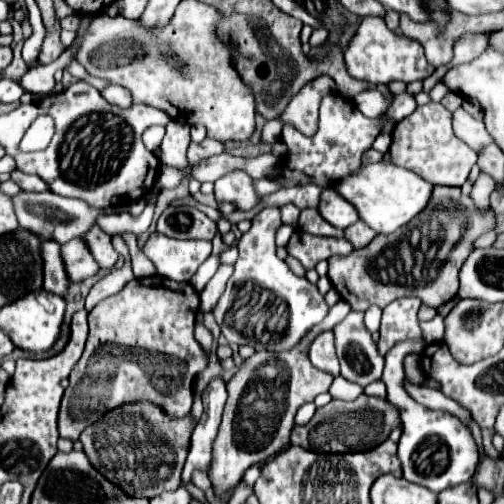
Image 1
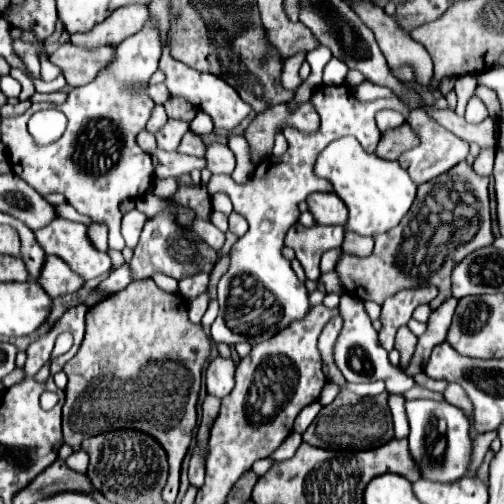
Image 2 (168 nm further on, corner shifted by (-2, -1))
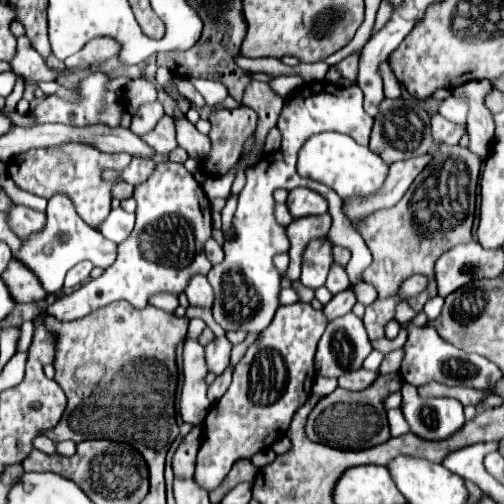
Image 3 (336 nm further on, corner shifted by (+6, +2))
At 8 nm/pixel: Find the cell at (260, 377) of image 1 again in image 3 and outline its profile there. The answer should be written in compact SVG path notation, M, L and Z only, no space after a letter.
M309 303L278 307L268 329L264 329L260 339L248 347L246 355L236 365L232 385L224 397L212 405L204 421L206 437L198 451L194 473L200 485L206 489L218 487L240 457L252 457L286 435L294 413L312 391L316 377L314 353L326 325L326 315L312 309Z

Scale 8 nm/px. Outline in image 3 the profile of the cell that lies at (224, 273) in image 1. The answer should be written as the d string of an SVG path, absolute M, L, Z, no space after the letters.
M192 319L190 329L188 329L188 339L184 343L184 385L182 385L182 395L180 395L180 417L186 423L200 425L204 423L210 401L206 397L208 385L206 385L206 359L204 359L204 347L196 341L200 331L204 329L204 321Z

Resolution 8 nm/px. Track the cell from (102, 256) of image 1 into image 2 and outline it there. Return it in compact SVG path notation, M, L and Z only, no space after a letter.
M60 218L34 234L44 252L60 256L74 272L84 276L84 280L106 276L112 270L110 256L96 250L84 224Z

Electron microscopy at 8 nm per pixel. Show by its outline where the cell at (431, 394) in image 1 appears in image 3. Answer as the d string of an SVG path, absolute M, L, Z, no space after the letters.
M346 313L328 323L318 343L316 371L324 377L340 377L344 371L360 369L370 351L372 345L362 319L354 313Z

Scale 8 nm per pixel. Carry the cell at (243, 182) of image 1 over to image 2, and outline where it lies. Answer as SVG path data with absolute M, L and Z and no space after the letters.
M212 144L208 146L208 152L204 156L208 160L208 170L212 174L232 174L236 168L234 154L224 144Z

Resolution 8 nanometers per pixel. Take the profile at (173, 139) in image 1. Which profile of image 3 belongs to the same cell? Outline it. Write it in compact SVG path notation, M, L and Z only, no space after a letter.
M158 101L154 103L146 103L146 105L140 105L136 115L132 115L132 123L130 123L130 129L136 133L136 135L144 135L148 133L150 129L154 129L156 121L164 115L164 109Z

